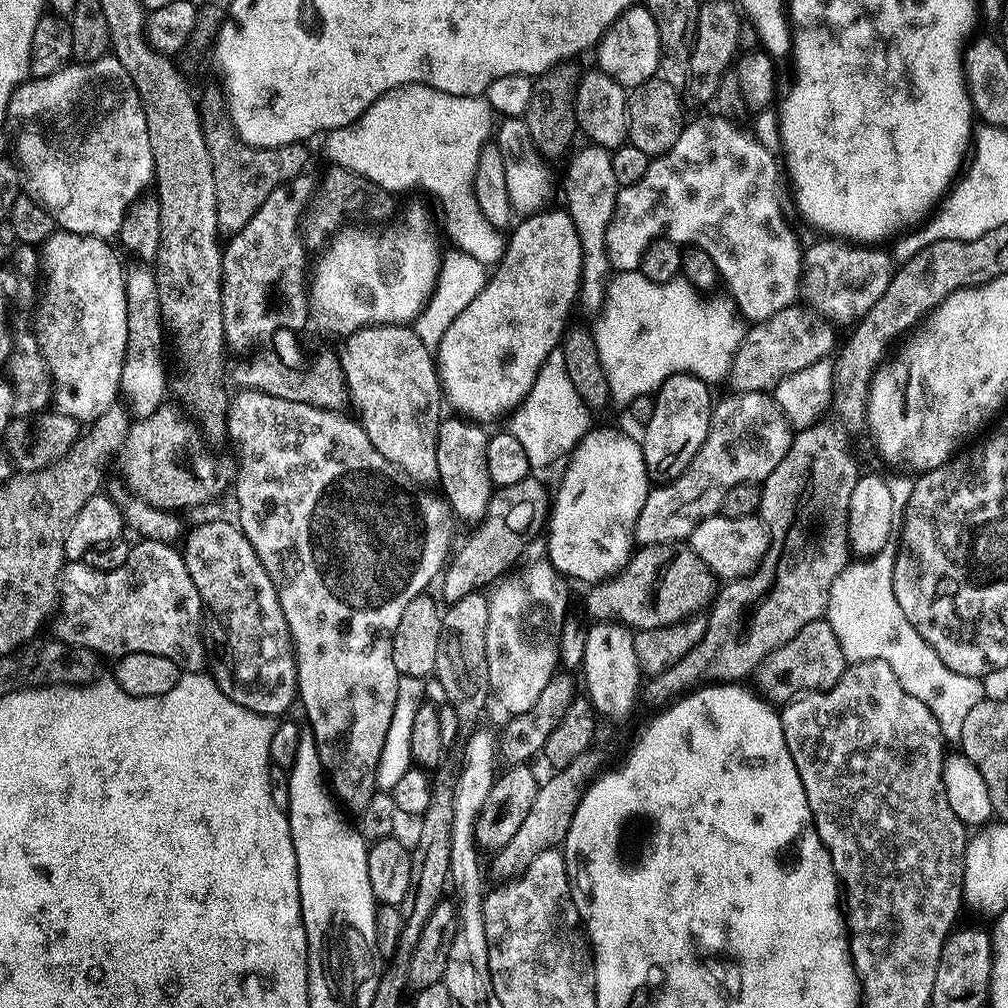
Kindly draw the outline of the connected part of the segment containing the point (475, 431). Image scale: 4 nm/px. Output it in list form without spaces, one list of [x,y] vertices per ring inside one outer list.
[[[456,418],[460,420],[441,419],[440,429],[438,430],[438,438],[436,439],[436,457],[438,458],[438,485],[444,491],[447,507],[451,509],[457,517],[461,516],[464,520],[472,520],[479,522],[486,514],[487,504],[490,502],[494,485],[490,474],[488,473],[488,438],[489,433],[483,432],[483,427],[477,426],[475,423],[469,422],[464,418]]]

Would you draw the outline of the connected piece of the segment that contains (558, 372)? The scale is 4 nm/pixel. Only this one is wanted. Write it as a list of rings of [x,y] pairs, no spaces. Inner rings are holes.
[[[563,351],[552,352],[548,355],[548,361],[540,367],[528,395],[510,416],[510,431],[514,438],[518,438],[518,442],[522,442],[522,450],[526,450],[528,455],[529,469],[538,470],[536,468],[544,468],[547,464],[554,463],[559,456],[567,457],[588,432],[588,415],[588,405],[574,390],[570,374],[566,374]]]

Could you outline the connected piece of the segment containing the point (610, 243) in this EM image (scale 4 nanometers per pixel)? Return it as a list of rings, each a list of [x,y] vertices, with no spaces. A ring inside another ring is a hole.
[[[705,114],[693,124],[692,121],[685,123],[678,142],[663,156],[651,161],[645,176],[634,186],[617,191],[616,209],[606,230],[605,250],[616,272],[637,271],[652,241],[665,235],[664,223],[668,216],[656,200],[676,200],[676,243],[699,246],[711,252],[719,279],[728,283],[739,315],[745,321],[759,322],[797,303],[802,279],[802,244],[800,248],[780,209],[780,196],[776,193],[777,157],[760,145],[755,135],[748,133],[747,136],[740,127],[739,123],[711,114]]]

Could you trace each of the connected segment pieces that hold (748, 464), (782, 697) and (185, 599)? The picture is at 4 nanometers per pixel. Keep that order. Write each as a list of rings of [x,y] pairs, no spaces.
[[[741,392],[728,420],[728,408],[724,404],[717,403],[712,410],[712,423],[708,426],[706,442],[694,454],[690,466],[677,480],[669,480],[653,487],[649,491],[646,502],[640,511],[635,528],[635,543],[643,546],[645,544],[670,544],[673,542],[684,542],[692,535],[692,531],[700,525],[701,520],[713,515],[719,509],[722,498],[730,486],[739,484],[755,484],[763,482],[768,476],[776,472],[778,462],[786,458],[786,454],[792,445],[794,435],[793,425],[785,416],[783,409],[776,404],[768,392]]]
[[[824,618],[802,626],[802,630],[798,630],[798,634],[789,644],[774,651],[770,658],[771,664],[771,699],[780,706],[795,700],[801,694],[824,692],[834,687],[838,678],[842,678],[846,667],[844,647],[838,642],[834,630]]]
[[[141,539],[132,544],[128,563],[113,572],[93,572],[88,575],[88,592],[84,588],[72,588],[63,593],[58,608],[55,639],[64,644],[77,644],[101,657],[119,658],[131,652],[162,654],[179,662],[189,672],[205,671],[204,636],[200,633],[200,595],[184,565],[184,557],[171,543]]]

